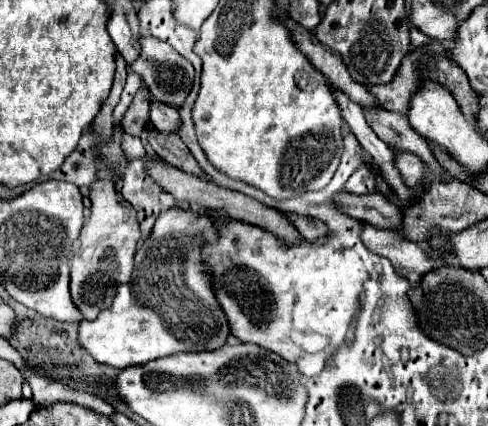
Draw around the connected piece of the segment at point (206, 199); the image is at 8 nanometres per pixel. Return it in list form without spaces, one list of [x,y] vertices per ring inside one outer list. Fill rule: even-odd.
[[[145,157],[145,171],[147,175],[163,189],[167,191],[169,195],[175,197],[177,205],[189,205],[193,209],[213,209],[217,213],[225,213],[233,219],[239,219],[239,221],[245,221],[245,223],[251,223],[251,225],[257,225],[257,227],[263,227],[265,231],[277,235],[277,239],[281,239],[285,245],[297,245],[303,241],[301,233],[297,231],[297,227],[277,209],[269,209],[265,205],[261,205],[259,201],[243,195],[243,193],[237,193],[237,191],[231,191],[231,189],[223,189],[203,177],[197,177],[197,175],[191,175],[191,173],[185,173],[161,159],[149,159]]]

